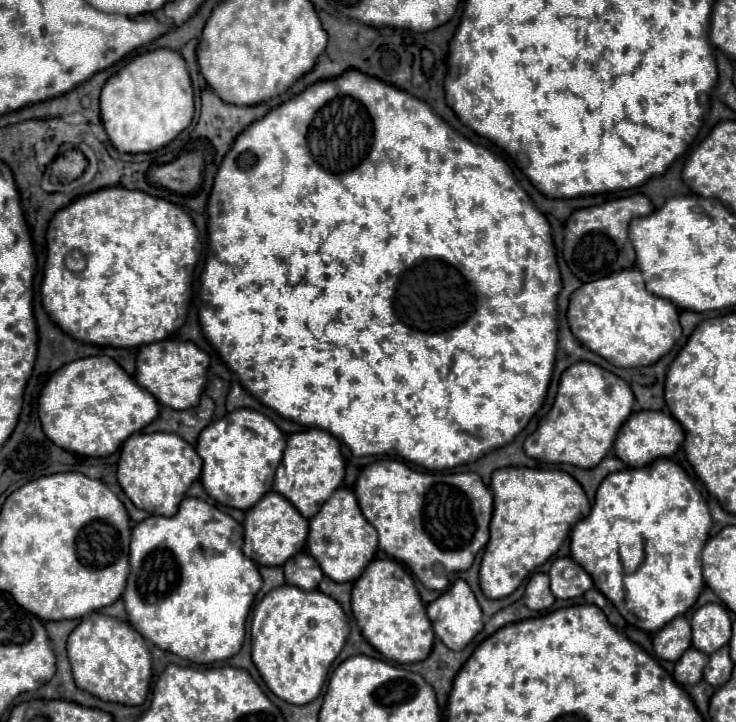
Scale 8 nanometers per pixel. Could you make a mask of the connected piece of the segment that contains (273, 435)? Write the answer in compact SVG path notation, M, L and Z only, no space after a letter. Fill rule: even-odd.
M250 408L234 410L222 420L212 422L202 430L196 444L196 452L204 460L204 490L224 506L238 510L252 508L264 494L268 494L268 490L272 490L274 472L284 454L284 442L286 436L280 428L264 414Z

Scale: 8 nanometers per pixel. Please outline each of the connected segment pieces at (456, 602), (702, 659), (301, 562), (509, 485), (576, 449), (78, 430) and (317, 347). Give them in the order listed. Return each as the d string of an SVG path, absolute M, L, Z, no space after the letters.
M456 580L440 598L428 604L428 618L450 650L466 648L482 630L482 610L464 580Z
M688 648L682 658L676 662L674 668L674 678L678 684L696 684L698 680L702 680L702 672L704 666L708 664L708 654L696 650L696 648Z
M300 552L284 564L284 576L286 584L290 586L300 586L302 590L316 590L320 580L324 578L324 572L310 554Z
M500 468L492 474L492 494L494 494L494 514L490 522L490 540L486 544L482 564L480 564L480 588L486 598L506 598L510 596L532 570L544 564L550 556L558 552L572 526L590 514L590 502L582 486L562 470L540 470L540 468Z
M576 362L562 374L556 402L536 432L526 438L524 452L540 462L594 468L610 452L616 432L628 420L632 408L634 392L626 380L596 364Z
M90 356L70 362L52 374L38 400L38 416L44 434L56 446L80 456L104 458L158 416L158 402L112 358Z
M348 70L346 74L332 78L332 80L320 80L312 86L308 86L302 94L294 96L292 100L280 104L278 108L270 110L264 118L256 120L254 124L250 124L234 142L234 146L230 148L230 152L224 156L218 174L214 178L214 186L208 198L208 236L210 236L210 248L214 252L208 254L204 272L202 272L202 286L200 286L200 326L202 332L206 336L206 340L220 352L222 360L226 362L226 366L238 376L246 376L248 374L248 392L258 398L262 404L266 404L268 408L272 408L274 412L282 414L284 418L298 422L302 426L316 426L320 430L328 430L328 434L332 434L334 438L340 438L354 456L374 456L374 454L394 454L400 456L416 466L428 468L428 470L448 470L460 464L468 464L472 460L478 460L480 456L488 454L490 450L502 448L504 444L512 442L514 436L518 432L522 432L526 428L526 424L530 422L530 418L542 408L544 400L546 400L546 392L550 386L550 378L552 378L552 370L554 370L554 358L556 358L556 342L558 342L558 309L556 300L558 292L562 290L562 278L560 278L560 270L556 264L556 254L554 254L554 242L552 242L552 234L550 234L550 224L546 220L544 214L538 212L538 208L534 206L534 202L530 200L530 196L516 184L510 166L496 156L494 152L490 152L484 146L476 146L470 144L470 140L456 136L450 126L432 112L432 108L418 100L416 96L394 88L390 84L384 84L376 78L370 78L358 70Z

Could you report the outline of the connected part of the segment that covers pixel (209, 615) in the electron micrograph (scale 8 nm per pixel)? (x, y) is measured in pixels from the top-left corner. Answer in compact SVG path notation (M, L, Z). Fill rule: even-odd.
M184 498L182 504L180 504L178 514L174 514L170 518L150 516L144 522L136 524L136 528L132 530L132 544L130 544L130 576L128 576L128 584L126 584L124 596L122 596L124 606L126 606L126 612L128 612L130 626L134 630L138 630L140 634L144 634L144 638L150 640L152 644L156 644L158 648L168 650L172 654L178 654L180 658L186 658L186 660L190 660L194 664L209 665L212 662L220 662L220 660L226 660L226 658L238 654L240 648L242 648L244 636L246 636L246 618L248 618L248 612L252 608L254 596L258 594L258 590L262 586L262 576L258 572L258 566L250 558L246 558L244 552L242 552L242 538L244 538L242 524L238 524L226 512L218 510L216 506L212 506L212 504L208 504L208 502L200 500L200 498Z

